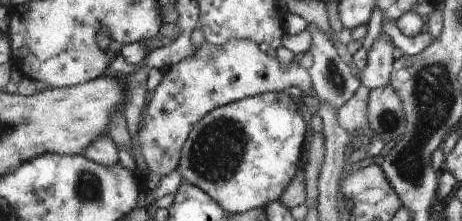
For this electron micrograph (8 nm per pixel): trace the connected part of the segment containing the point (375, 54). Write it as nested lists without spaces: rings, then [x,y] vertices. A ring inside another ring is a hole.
[[[378,36],[372,49],[367,52],[367,66],[361,70],[360,81],[369,91],[389,84],[393,63],[396,61],[392,56],[394,48],[392,40]]]

